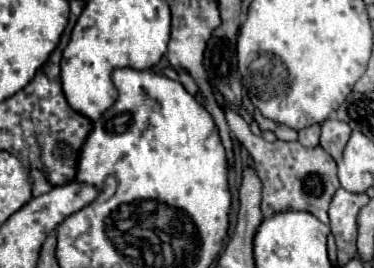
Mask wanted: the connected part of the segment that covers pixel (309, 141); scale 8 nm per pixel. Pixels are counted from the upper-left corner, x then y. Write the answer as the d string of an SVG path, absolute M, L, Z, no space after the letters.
M313 124L313 126L309 126L309 128L303 128L303 130L299 130L297 134L299 134L299 142L303 144L303 146L309 146L309 148L313 148L313 146L319 146L319 124Z

